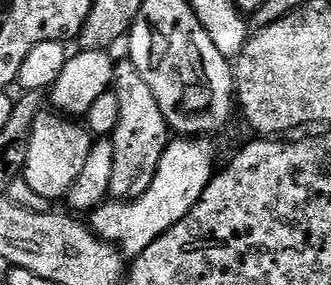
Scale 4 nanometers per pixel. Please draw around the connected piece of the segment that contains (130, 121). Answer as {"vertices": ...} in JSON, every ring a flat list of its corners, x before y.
{"vertices":[[122,60,114,65,112,89,119,96,119,124,111,135,115,148,115,165,111,171,109,192,114,199,130,202,151,188,159,160,169,147,171,131,159,108,159,100,155,100,155,92,151,92,147,80,143,80,139,68,135,68,133,62]]}

